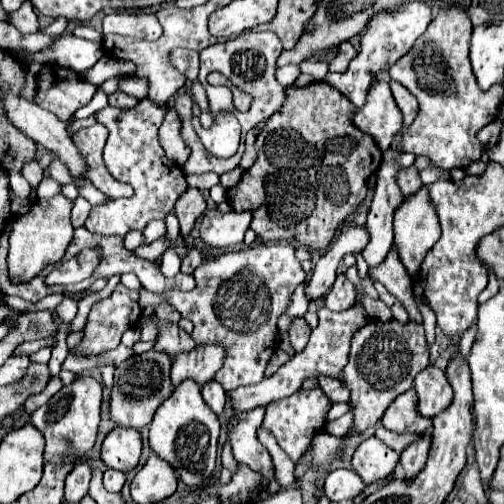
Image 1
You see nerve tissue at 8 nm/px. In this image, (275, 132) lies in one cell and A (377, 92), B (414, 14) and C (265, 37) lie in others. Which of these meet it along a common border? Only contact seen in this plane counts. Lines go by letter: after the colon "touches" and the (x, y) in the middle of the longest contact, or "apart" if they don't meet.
A: touches (366, 134)
B: touches (341, 94)
C: touches (276, 110)

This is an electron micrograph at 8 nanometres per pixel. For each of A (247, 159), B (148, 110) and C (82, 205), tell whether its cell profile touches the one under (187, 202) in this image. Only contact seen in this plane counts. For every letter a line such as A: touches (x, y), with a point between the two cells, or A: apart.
A: apart
B: touches (177, 200)
C: apart

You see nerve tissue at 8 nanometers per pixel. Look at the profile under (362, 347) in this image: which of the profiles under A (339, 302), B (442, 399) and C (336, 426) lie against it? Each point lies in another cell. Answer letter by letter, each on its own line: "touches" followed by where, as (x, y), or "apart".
A: apart
B: touches (417, 375)
C: touches (352, 420)

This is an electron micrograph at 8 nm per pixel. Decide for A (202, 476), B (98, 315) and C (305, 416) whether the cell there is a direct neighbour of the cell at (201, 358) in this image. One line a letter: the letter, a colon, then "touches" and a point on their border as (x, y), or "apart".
A: touches (191, 380)
B: apart
C: apart

